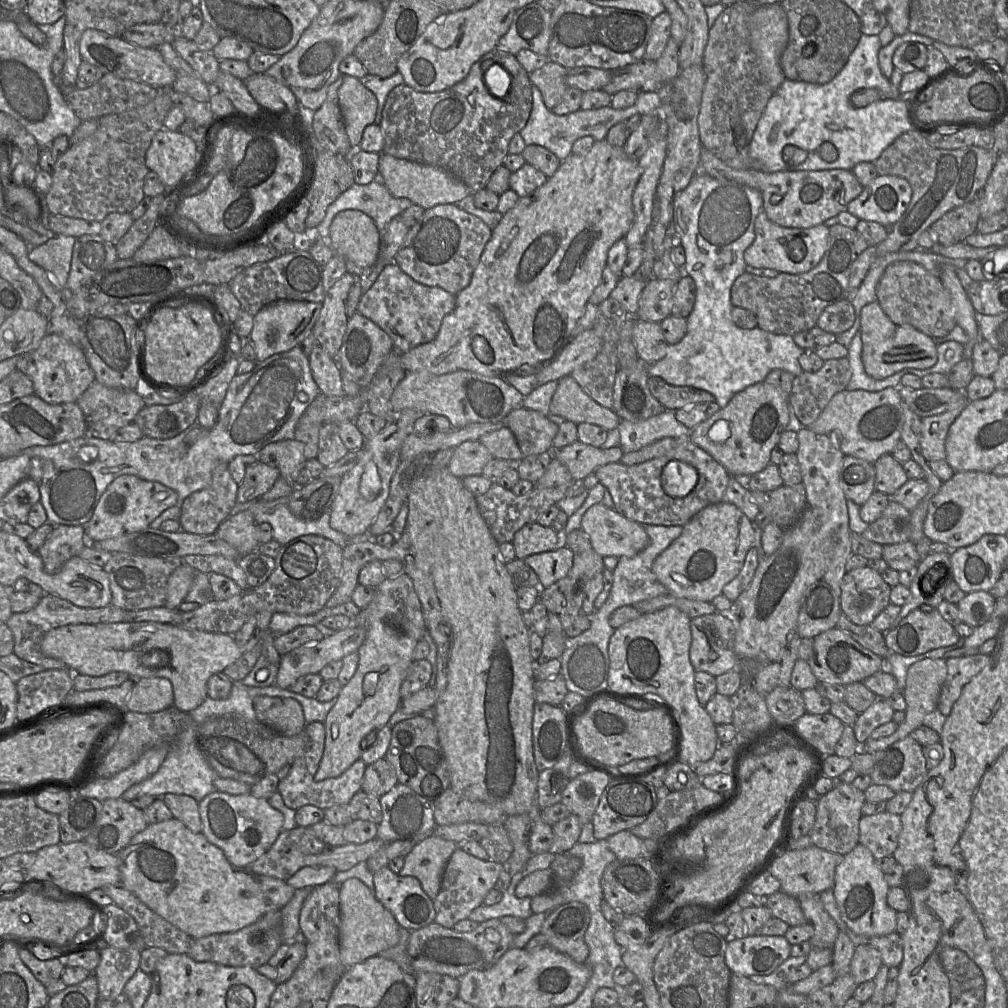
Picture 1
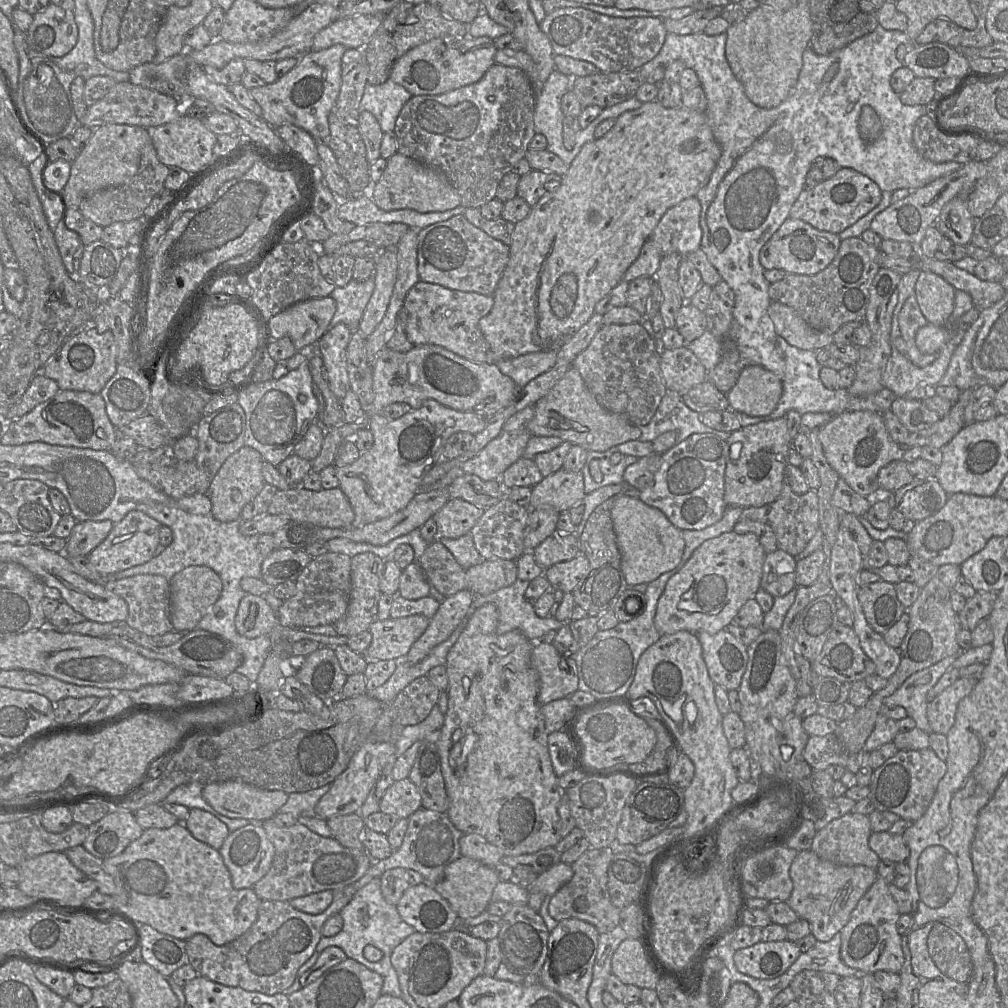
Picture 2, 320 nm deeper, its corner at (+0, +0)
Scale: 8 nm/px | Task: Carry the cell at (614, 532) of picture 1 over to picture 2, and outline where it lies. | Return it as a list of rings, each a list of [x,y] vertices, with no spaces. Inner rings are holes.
[[[621,496],[612,508],[611,516],[621,553],[621,569],[629,586],[648,584],[679,565],[685,549],[682,530],[674,526],[660,509],[647,505],[637,497]]]

